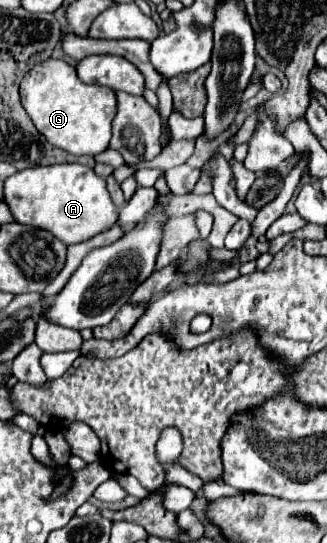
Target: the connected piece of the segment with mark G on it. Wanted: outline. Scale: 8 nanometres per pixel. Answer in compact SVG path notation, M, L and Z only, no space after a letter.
M49 58L35 64L21 82L19 94L31 122L53 146L75 156L95 156L109 146L111 120L115 118L117 108L115 92L105 86L83 84L75 76L73 66L69 66L67 62Z

